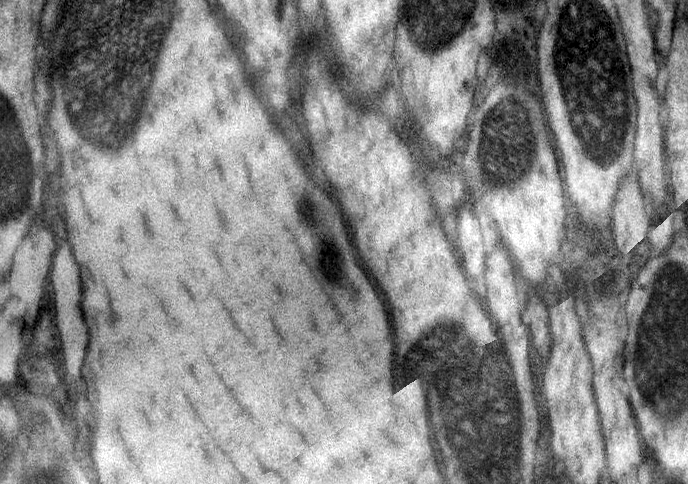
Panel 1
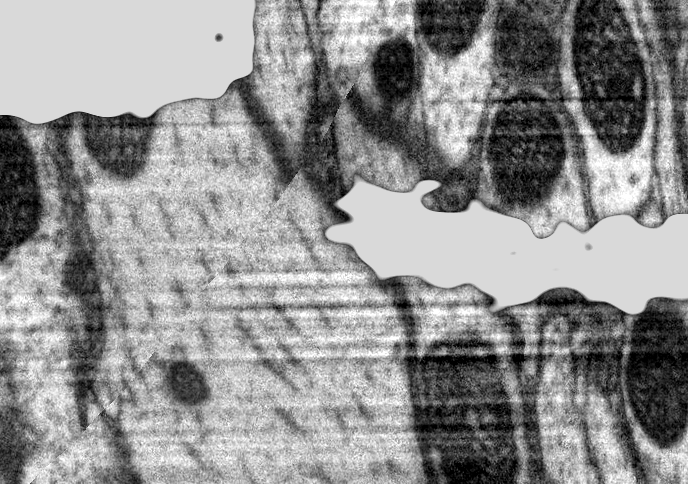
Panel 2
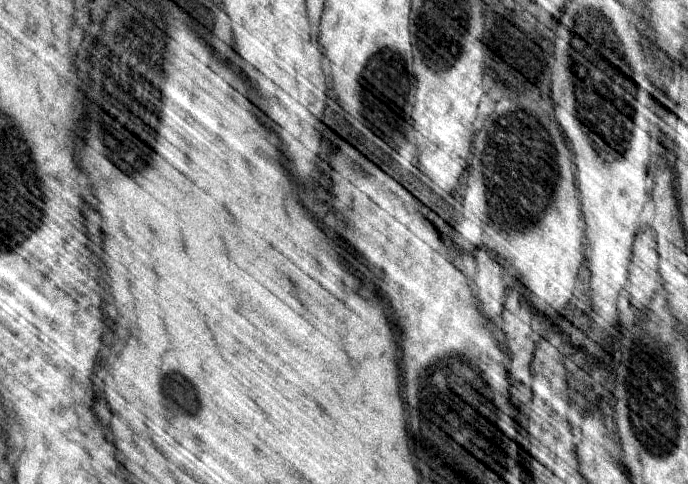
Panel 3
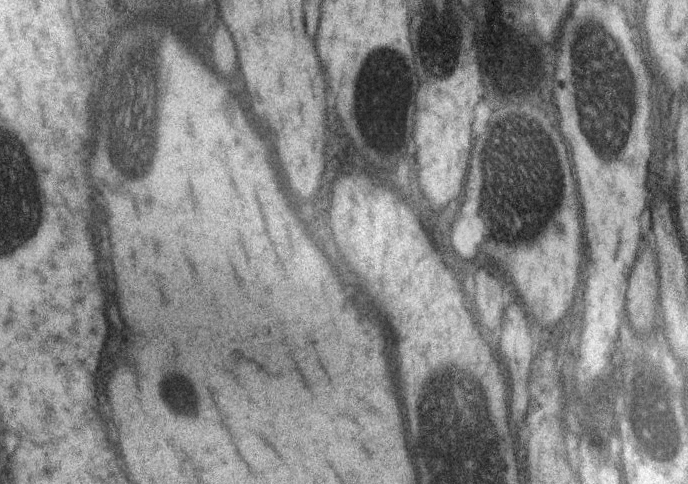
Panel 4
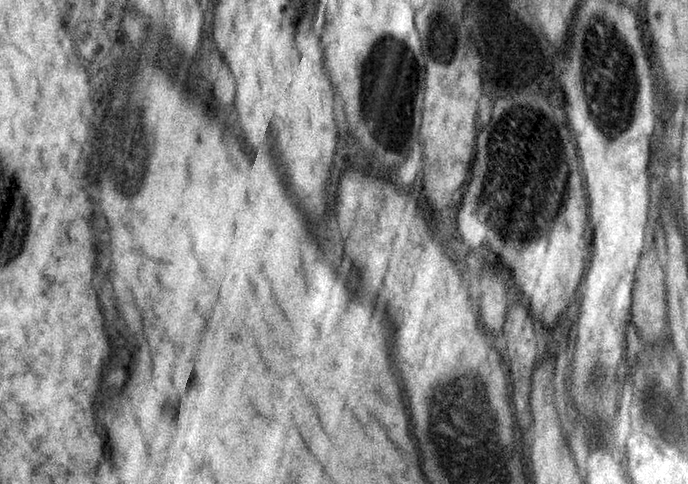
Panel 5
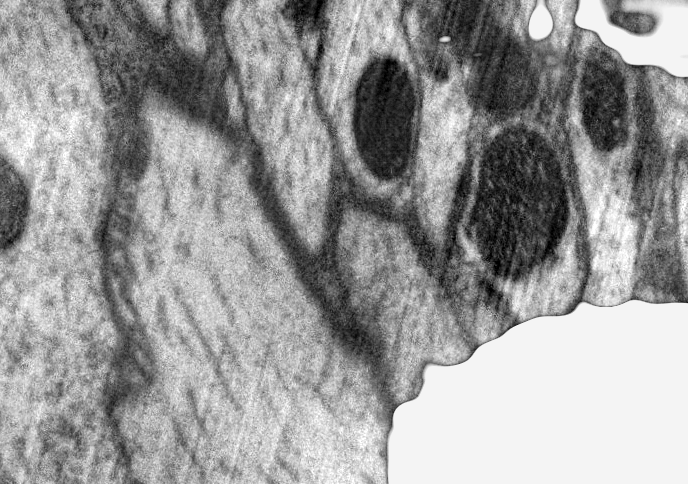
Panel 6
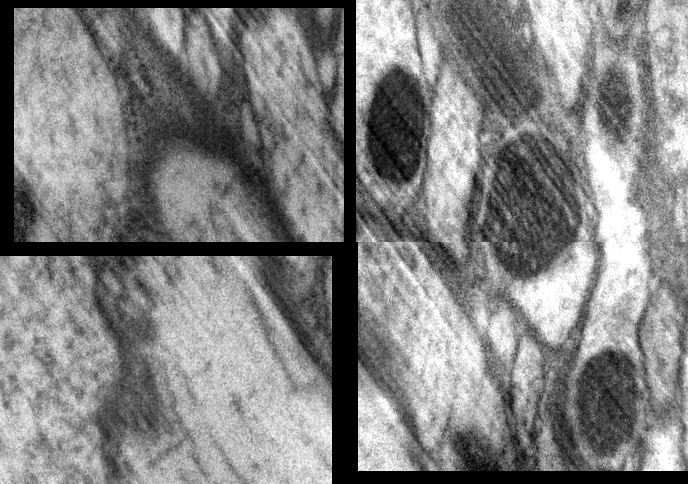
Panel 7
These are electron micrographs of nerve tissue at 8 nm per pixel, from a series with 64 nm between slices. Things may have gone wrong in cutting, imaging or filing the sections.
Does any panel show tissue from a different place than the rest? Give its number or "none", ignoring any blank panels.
none

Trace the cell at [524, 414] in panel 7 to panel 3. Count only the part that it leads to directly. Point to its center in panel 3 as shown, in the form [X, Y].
[520, 346]

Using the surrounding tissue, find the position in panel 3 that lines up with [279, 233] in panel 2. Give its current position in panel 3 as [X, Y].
[272, 242]

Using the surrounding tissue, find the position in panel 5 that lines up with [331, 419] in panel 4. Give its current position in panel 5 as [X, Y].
[337, 403]

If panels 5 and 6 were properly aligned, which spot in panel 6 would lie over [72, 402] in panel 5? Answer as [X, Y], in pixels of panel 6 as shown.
[78, 386]

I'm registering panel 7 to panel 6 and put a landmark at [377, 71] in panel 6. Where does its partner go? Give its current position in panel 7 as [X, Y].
[388, 70]

